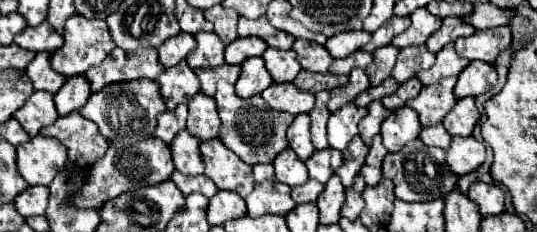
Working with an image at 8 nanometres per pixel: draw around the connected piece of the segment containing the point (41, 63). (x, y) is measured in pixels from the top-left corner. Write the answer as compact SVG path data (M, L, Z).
M36 53L34 61L26 67L26 73L28 73L34 89L42 89L48 93L56 93L66 81L64 75L56 73L50 67L50 53Z

